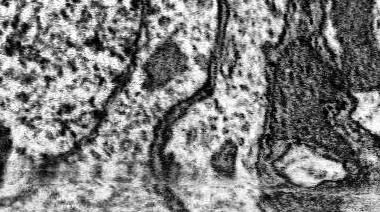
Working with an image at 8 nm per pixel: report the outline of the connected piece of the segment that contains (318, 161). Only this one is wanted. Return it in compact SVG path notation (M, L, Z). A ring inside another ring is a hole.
M295 143L289 151L275 161L275 167L285 175L293 185L313 189L325 181L343 181L347 179L347 169L341 161L319 155L313 147Z

